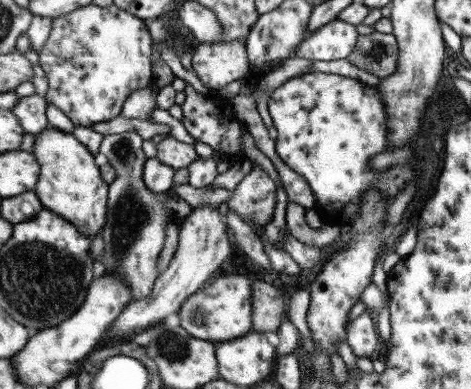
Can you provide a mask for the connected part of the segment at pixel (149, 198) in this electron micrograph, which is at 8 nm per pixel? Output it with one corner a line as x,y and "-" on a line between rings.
126,132
124,136
122,134
110,134
104,136
103,142
100,146
100,152
104,154
108,158
108,162
113,165
113,168
115,168
116,170
117,176
116,179
112,183
110,183
109,216
107,217
105,228
102,230
105,248
103,254
101,254
100,263
102,263
102,265
100,266
98,273
101,276
104,273
109,273
109,275
123,275
123,279
127,279
127,283
131,283
131,289
133,289
135,301
147,299
147,297
149,297
149,295
153,293
153,286
155,285
157,278
160,276
160,274
158,273
158,261
160,260
160,255
163,253
163,249
167,240
166,226
169,226
169,224
176,220
175,214
177,214
177,212
175,212
173,208
167,208
167,206
163,204
163,198
165,198
165,196
162,196
161,193
153,192
145,182
144,168
146,162
148,161
148,158
147,156
145,156
145,152
143,152
143,142
145,142
145,139
138,132

